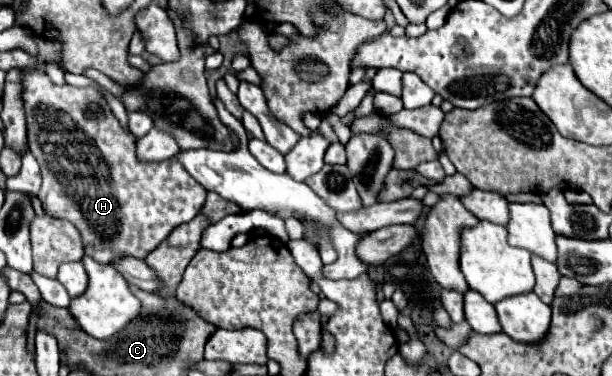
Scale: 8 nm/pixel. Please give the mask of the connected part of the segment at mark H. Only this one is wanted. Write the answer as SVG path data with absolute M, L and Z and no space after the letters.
M37 67L23 71L21 85L27 119L27 145L41 165L43 175L43 185L37 197L41 199L47 215L67 219L79 229L85 253L97 263L111 265L115 257L123 255L143 259L163 239L167 239L175 227L189 223L201 211L207 191L191 175L187 175L185 167L175 157L160 162L139 161L135 135L115 119L107 99L95 87L55 85L47 73Z

